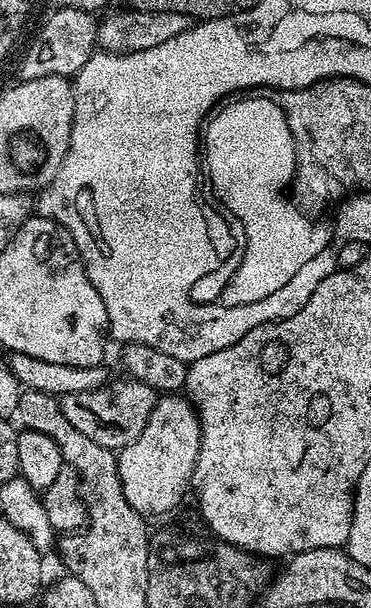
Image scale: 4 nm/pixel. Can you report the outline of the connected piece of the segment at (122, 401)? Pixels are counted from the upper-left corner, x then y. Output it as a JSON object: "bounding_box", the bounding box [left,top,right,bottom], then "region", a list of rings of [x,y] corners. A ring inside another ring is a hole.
{"bounding_box":[57,375,156,451],"region":[[[123,375],[120,381],[112,379],[97,391],[80,391],[78,395],[58,398],[57,409],[77,431],[81,431],[81,435],[89,435],[93,443],[118,451],[133,443],[145,431],[145,423],[149,423],[149,415],[153,415],[156,400],[156,390],[130,375]]]}

